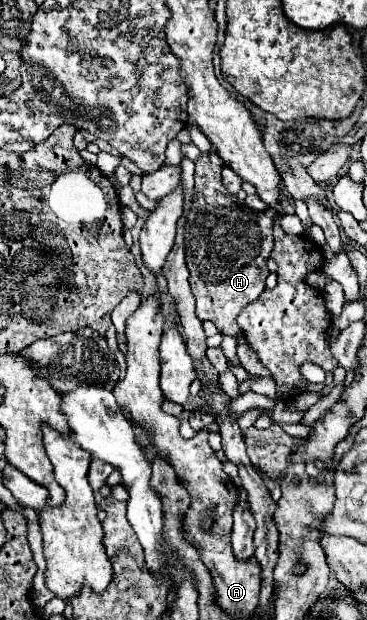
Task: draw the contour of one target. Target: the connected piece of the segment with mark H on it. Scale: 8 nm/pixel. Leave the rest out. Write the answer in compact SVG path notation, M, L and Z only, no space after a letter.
M216 152L202 154L196 160L196 194L186 230L186 264L190 270L190 286L196 298L196 316L210 320L218 330L234 340L244 332L236 318L240 310L264 292L268 278L266 262L272 252L272 218L266 212L248 208L236 196L226 194L222 184L222 160Z

